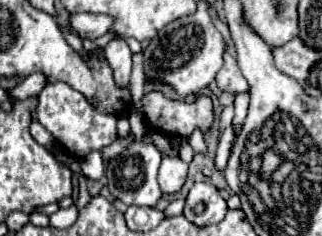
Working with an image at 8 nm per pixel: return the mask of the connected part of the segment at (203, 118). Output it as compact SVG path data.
M161 93L143 97L143 113L149 129L163 131L169 137L189 137L195 127L207 131L213 123L213 105L209 97L199 97L195 103L169 101Z

